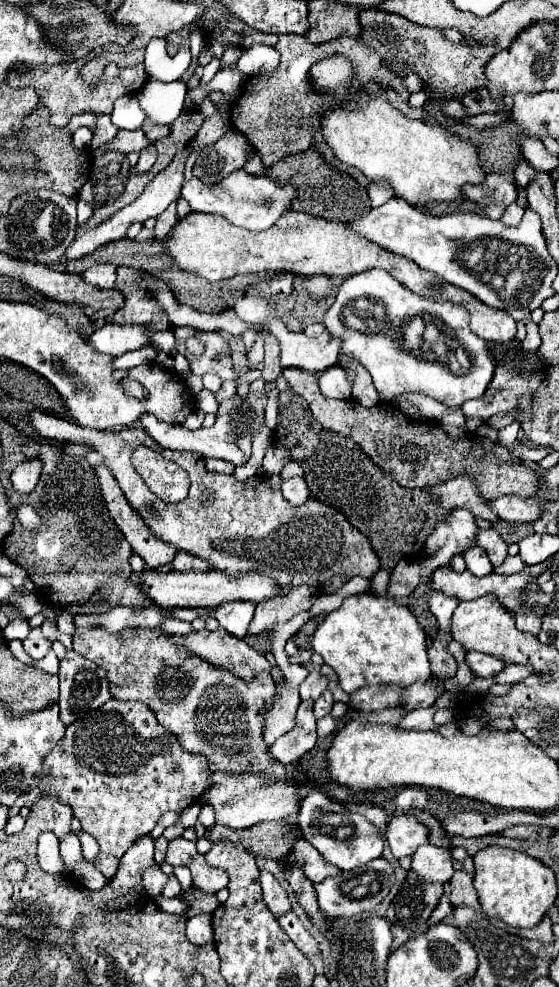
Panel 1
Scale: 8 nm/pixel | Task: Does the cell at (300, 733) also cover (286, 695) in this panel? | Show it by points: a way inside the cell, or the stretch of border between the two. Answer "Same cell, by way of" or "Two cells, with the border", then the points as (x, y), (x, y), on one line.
Two cells, with the border (270, 747), (275, 743), (275, 740), (277, 740), (277, 738), (283, 736), (284, 733), (287, 733), (294, 726), (296, 713), (299, 704), (302, 701)

